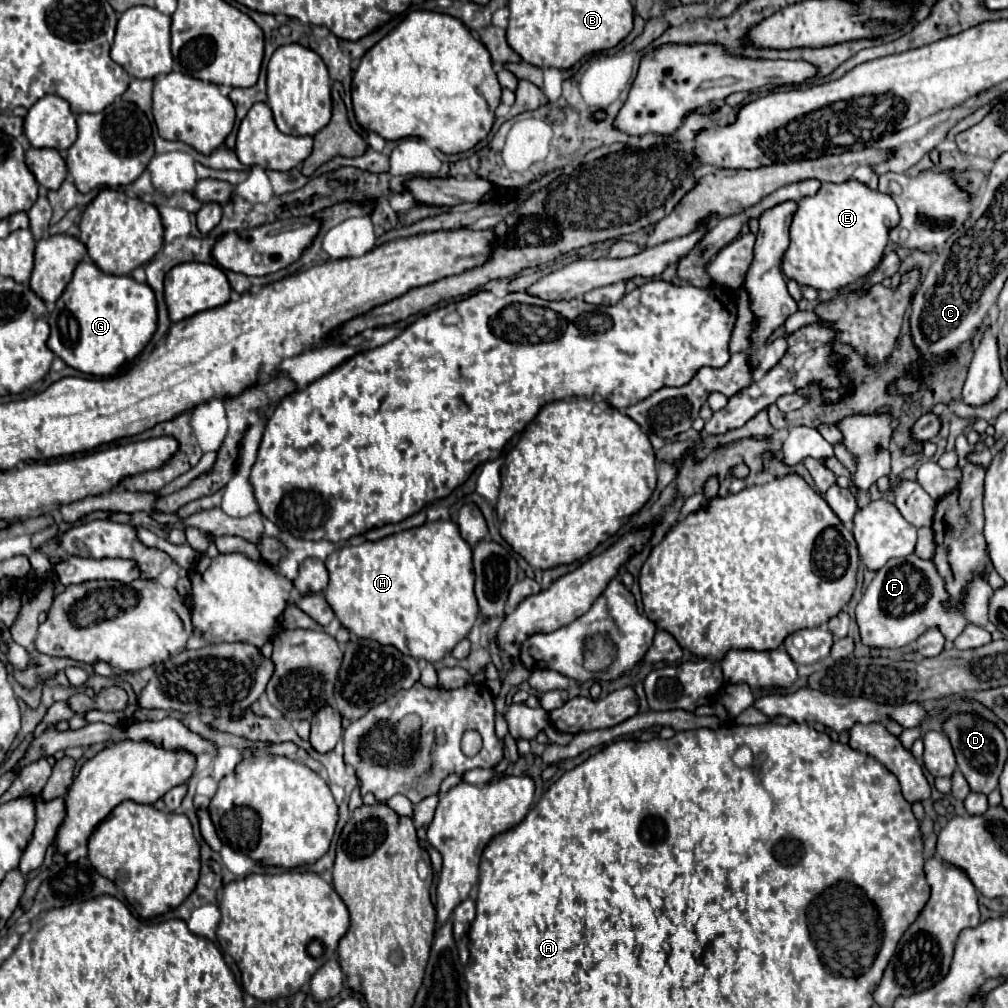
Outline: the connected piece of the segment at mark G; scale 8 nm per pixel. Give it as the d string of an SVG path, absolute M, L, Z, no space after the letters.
M82 261L74 269L74 277L56 301L54 311L48 317L50 336L48 347L70 367L96 377L112 377L116 375L122 365L136 359L136 355L150 343L154 331L156 331L158 311L156 311L156 299L154 291L146 283L138 283L136 279L124 275L104 275L92 261Z

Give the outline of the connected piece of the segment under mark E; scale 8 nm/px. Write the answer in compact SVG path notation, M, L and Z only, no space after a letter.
M850 179L844 183L824 183L820 191L812 197L798 201L798 209L790 227L790 247L782 259L782 271L786 277L798 281L800 285L810 285L816 291L838 291L850 283L864 279L870 271L876 269L884 255L888 243L888 233L900 221L898 207L890 195L870 189L868 185Z

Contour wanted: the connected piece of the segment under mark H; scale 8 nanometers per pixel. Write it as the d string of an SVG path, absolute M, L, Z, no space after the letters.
M426 521L420 527L382 537L378 541L344 545L328 555L326 569L330 573L330 583L324 591L324 597L342 625L356 637L392 645L414 659L426 659L430 663L440 661L470 633L478 617L472 579L472 549L462 539L458 525L452 521Z

